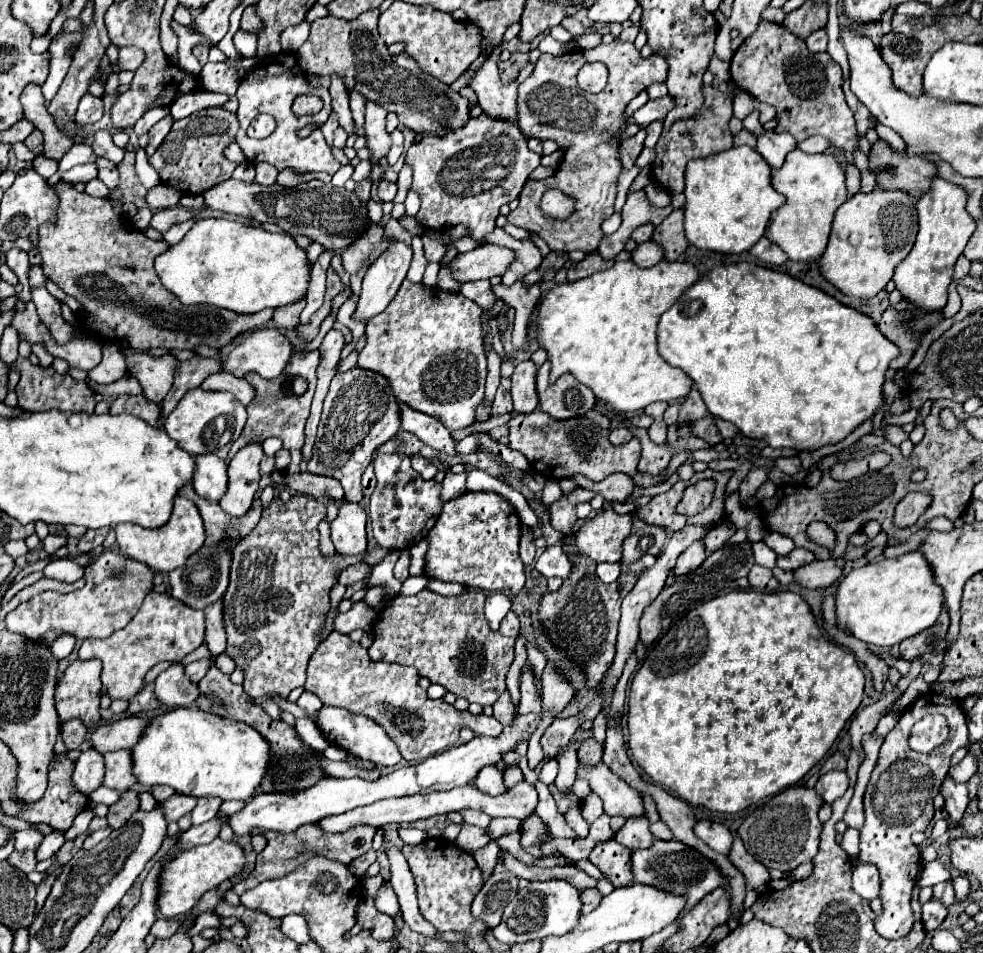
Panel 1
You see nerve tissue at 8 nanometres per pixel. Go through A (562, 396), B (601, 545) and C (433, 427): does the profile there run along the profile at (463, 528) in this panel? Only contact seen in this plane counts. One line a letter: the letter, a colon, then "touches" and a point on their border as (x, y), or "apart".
A: apart
B: apart
C: apart

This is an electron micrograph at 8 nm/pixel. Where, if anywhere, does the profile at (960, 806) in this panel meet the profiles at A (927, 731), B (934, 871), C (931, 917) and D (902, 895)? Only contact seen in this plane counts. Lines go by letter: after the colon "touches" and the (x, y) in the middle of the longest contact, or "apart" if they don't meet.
A: apart
B: apart
C: apart
D: touches (941, 784)

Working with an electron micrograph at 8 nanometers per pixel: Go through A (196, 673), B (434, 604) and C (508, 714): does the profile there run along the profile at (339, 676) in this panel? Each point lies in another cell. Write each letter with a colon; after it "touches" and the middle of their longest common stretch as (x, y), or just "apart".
A: apart
B: touches (392, 662)
C: touches (498, 720)

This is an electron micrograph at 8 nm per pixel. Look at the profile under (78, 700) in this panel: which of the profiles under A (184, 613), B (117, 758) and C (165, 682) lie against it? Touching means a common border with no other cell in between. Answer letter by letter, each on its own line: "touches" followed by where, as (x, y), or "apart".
A: touches (101, 667)
B: apart
C: apart

